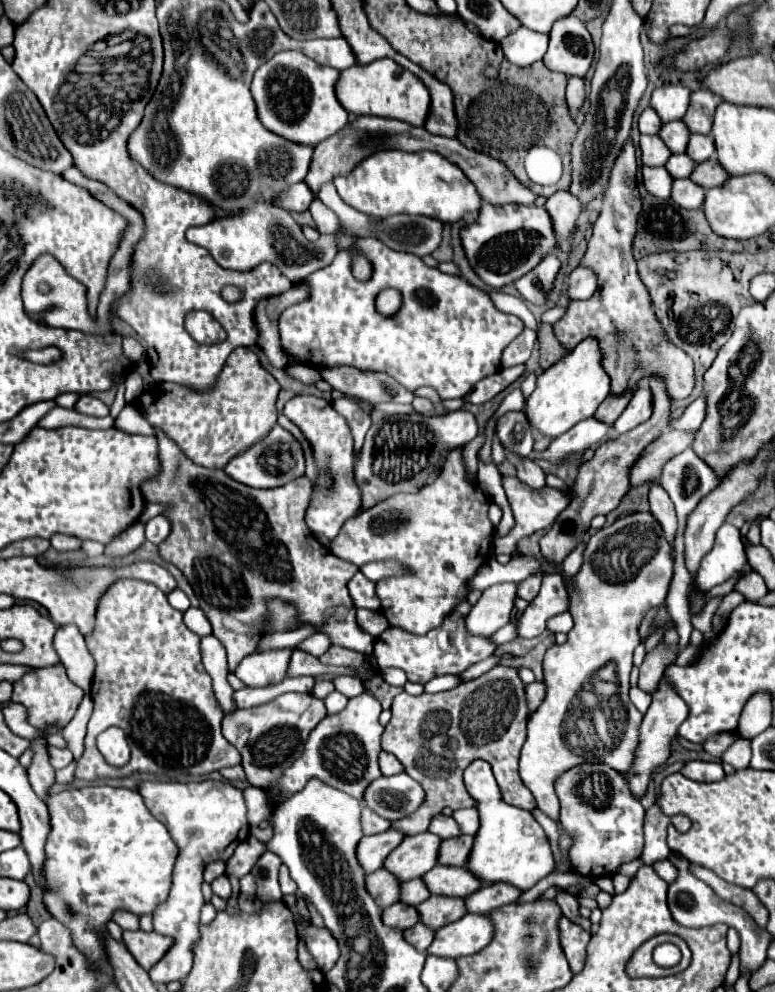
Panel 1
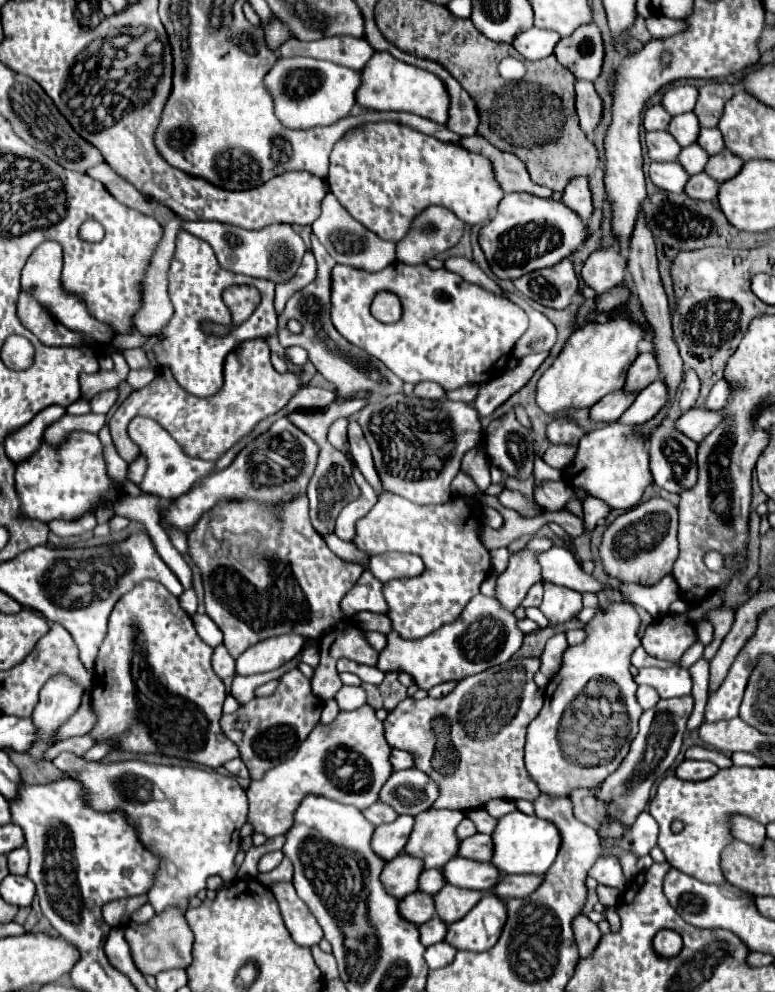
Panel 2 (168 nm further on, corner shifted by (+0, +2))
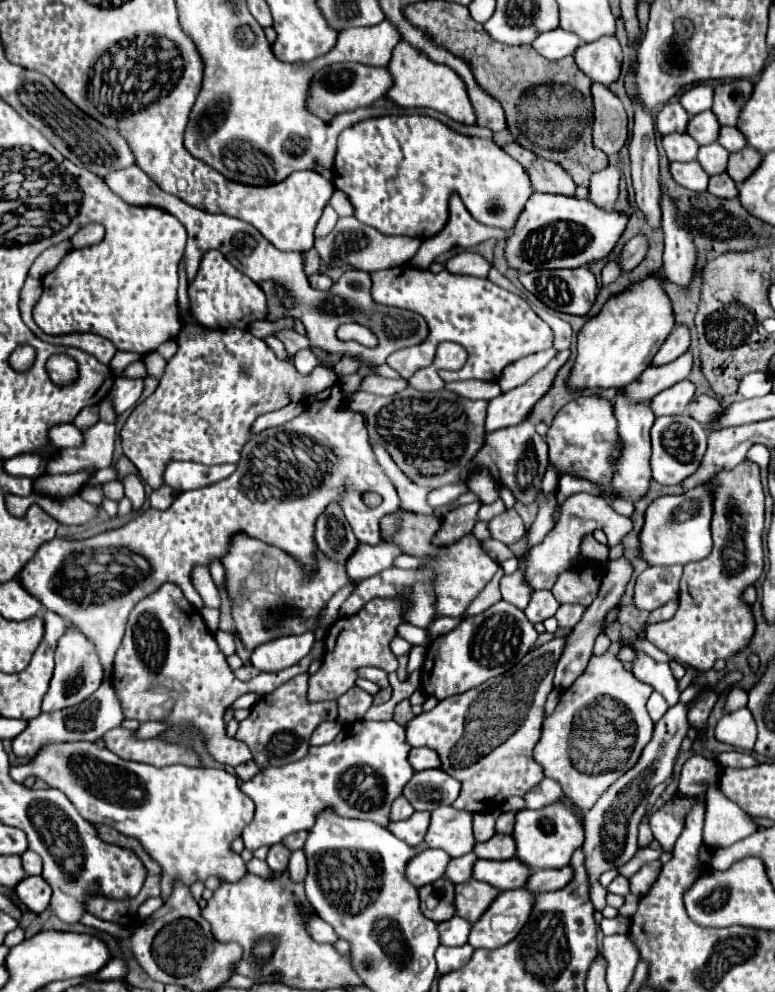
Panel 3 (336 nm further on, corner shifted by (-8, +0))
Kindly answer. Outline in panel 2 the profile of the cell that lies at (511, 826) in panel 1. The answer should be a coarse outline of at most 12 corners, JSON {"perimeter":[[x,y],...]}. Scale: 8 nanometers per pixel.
{"perimeter":[[522,812],[498,818],[490,862],[544,874],[560,848],[554,824]]}

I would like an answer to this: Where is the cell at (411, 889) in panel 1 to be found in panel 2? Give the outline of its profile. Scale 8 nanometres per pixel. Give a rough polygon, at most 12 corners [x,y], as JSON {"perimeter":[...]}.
{"perimeter":[[440,868],[424,870],[420,892],[436,894],[444,886]]}

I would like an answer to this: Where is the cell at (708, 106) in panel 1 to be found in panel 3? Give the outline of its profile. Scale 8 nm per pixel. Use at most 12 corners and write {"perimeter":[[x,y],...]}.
{"perimeter":[[746,78],[714,88],[712,112],[736,126],[754,82]]}

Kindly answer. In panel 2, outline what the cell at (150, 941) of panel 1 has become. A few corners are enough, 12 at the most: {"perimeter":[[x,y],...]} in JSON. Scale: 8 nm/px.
{"perimeter":[[178,908],[124,926],[136,968],[158,974],[192,962]]}

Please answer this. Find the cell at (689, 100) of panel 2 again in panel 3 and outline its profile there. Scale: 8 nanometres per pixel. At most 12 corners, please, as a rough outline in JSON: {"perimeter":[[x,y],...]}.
{"perimeter":[[712,86],[686,90],[680,104],[690,116],[712,108]]}

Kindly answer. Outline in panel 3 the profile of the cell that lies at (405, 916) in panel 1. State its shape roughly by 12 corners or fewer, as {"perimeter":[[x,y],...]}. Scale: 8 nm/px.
{"perimeter":[[446,878],[420,888],[422,914],[446,922],[456,914]]}

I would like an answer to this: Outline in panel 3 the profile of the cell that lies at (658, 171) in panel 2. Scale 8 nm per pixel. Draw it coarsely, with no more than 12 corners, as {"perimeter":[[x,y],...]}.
{"perimeter":[[672,162],[674,180],[704,192],[710,176],[694,162]]}

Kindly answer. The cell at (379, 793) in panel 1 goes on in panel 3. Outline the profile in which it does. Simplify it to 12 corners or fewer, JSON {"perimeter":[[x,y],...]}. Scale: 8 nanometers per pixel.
{"perimeter":[[422,770],[402,792],[416,810],[452,804],[460,782]]}

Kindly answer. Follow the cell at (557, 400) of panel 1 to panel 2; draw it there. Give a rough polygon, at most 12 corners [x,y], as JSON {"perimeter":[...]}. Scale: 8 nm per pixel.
{"perimeter":[[582,326],[536,384],[546,414],[624,386],[642,328]]}

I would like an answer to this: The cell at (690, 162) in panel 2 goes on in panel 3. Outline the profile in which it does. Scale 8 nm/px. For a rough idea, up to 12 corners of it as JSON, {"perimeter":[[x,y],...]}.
{"perimeter":[[718,142],[700,146],[696,160],[706,174],[726,172],[730,152]]}

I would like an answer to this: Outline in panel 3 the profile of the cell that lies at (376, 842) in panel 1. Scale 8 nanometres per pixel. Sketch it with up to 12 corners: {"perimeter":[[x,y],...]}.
{"perimeter":[[430,812],[390,822],[388,830],[408,846],[424,842]]}

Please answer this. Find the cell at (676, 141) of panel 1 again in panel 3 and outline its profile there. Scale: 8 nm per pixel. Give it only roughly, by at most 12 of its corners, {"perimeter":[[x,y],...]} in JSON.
{"perimeter":[[712,110],[690,118],[686,132],[700,144],[718,140]]}

